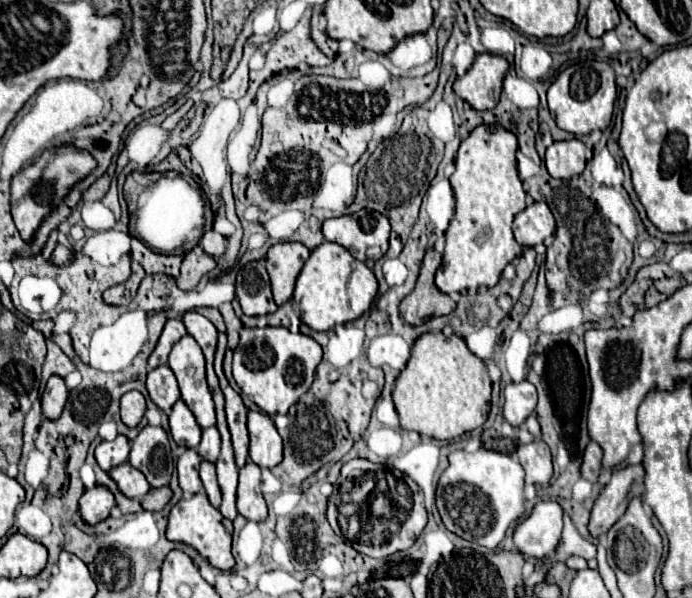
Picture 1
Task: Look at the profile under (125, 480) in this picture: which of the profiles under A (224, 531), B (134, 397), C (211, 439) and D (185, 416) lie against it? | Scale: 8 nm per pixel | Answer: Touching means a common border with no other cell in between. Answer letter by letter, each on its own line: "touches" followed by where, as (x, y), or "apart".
A: apart
B: apart
C: apart
D: apart

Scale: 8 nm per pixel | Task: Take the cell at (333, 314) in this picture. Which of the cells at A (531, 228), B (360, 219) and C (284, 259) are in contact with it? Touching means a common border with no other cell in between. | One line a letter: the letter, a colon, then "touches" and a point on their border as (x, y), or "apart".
A: apart
B: touches (347, 250)
C: touches (298, 274)

